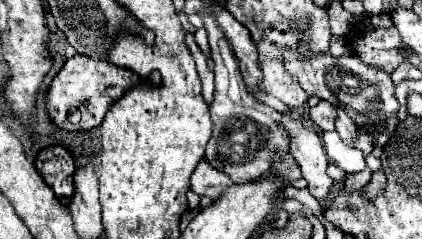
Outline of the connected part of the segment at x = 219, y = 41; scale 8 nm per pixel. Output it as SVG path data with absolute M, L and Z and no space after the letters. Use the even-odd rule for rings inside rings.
M202 16L204 28L208 30L208 42L212 48L214 74L216 74L216 90L214 100L210 102L210 116L214 122L212 138L206 146L206 160L216 170L228 174L232 182L244 182L260 178L270 170L272 158L284 156L290 146L290 138L282 126L282 114L250 95L243 83L238 67L238 59L220 28L216 28L216 20L208 20Z

